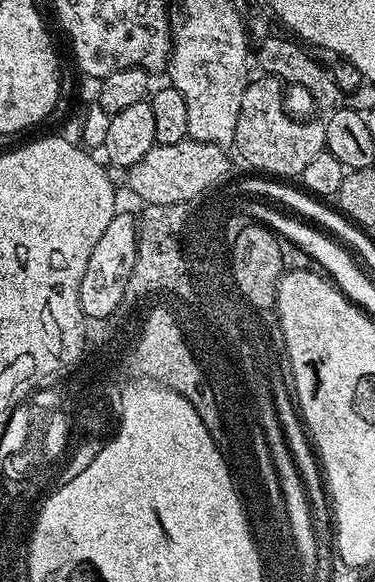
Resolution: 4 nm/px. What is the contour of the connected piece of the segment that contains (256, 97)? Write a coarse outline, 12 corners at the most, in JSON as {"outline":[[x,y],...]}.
{"outline":[[250,79],[233,144],[258,173],[297,178],[325,151],[320,119],[285,109],[283,84]]}

